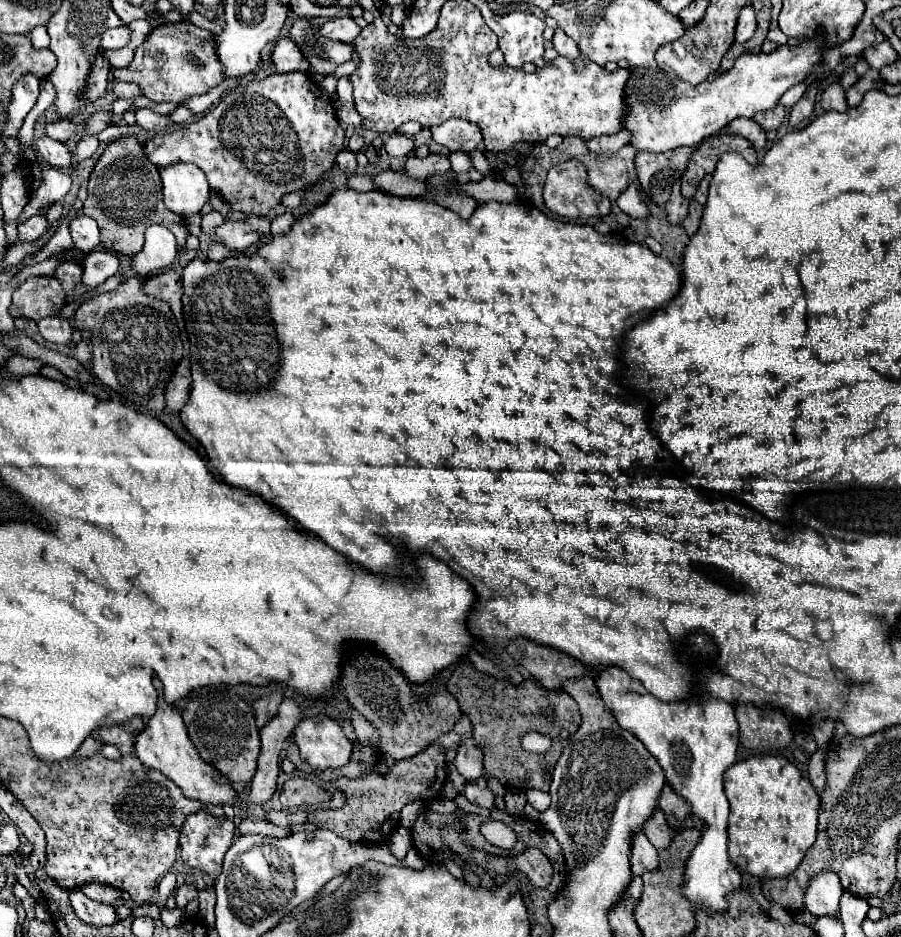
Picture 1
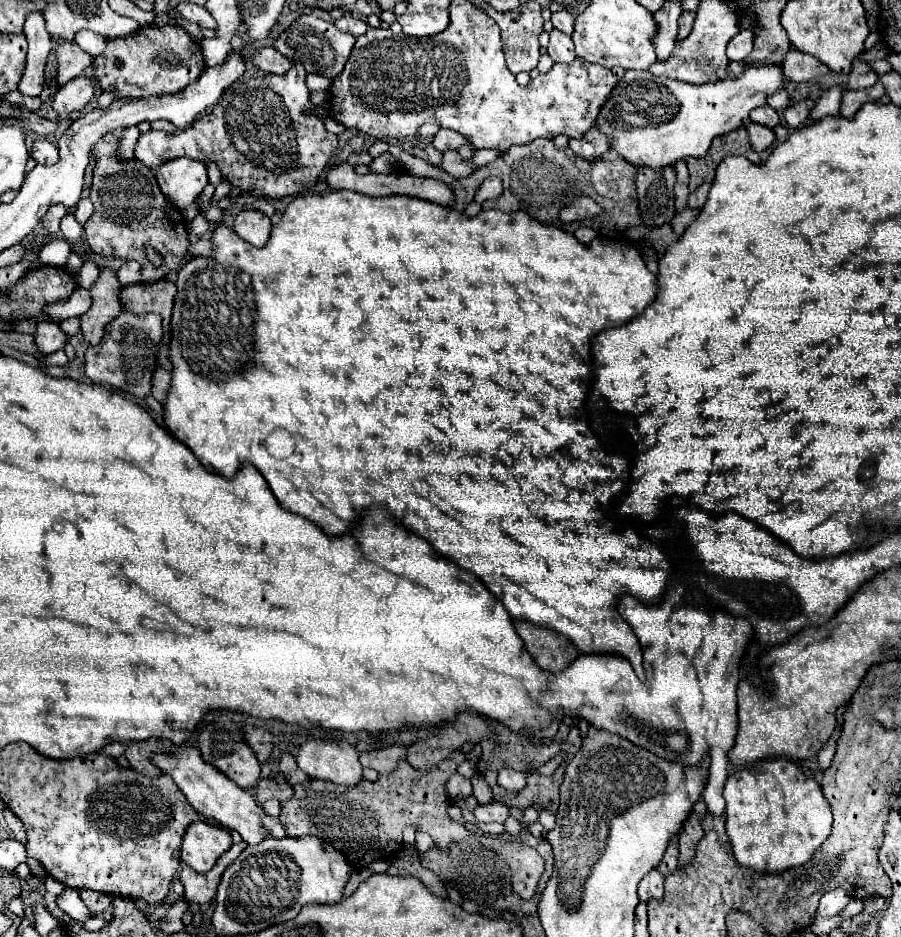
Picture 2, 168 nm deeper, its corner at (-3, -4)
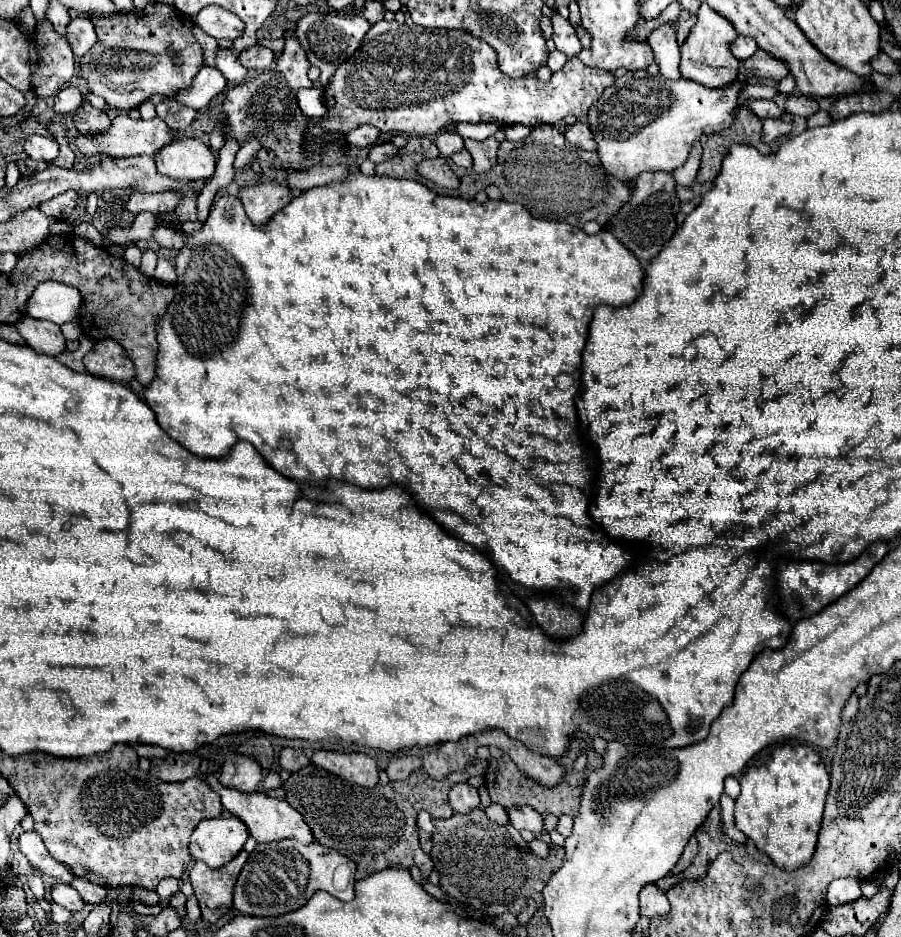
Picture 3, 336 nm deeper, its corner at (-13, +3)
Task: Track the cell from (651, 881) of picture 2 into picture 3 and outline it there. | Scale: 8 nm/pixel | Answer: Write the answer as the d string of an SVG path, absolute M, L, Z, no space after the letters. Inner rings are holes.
M647 884L641 894L641 916L653 918L653 916L665 916L669 912L669 902L665 896L665 890L661 890L657 884Z

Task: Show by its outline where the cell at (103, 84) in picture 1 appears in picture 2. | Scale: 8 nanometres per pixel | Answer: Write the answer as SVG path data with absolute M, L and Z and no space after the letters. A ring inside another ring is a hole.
M75 77L53 95L53 109L59 115L81 111L91 101L93 95L95 95L95 85L91 77Z

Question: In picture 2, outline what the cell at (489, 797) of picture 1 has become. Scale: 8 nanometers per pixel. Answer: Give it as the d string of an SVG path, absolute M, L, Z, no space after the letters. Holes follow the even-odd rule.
M487 803L487 805L477 805L473 813L475 813L475 819L483 823L491 823L491 821L505 823L505 819L509 817L509 807L501 803Z

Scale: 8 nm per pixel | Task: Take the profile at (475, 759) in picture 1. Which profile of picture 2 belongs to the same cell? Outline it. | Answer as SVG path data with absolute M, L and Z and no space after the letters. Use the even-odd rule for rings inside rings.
M455 773L447 783L445 783L445 793L449 797L449 801L457 801L457 799L467 799L471 795L471 781L461 777L459 773Z

